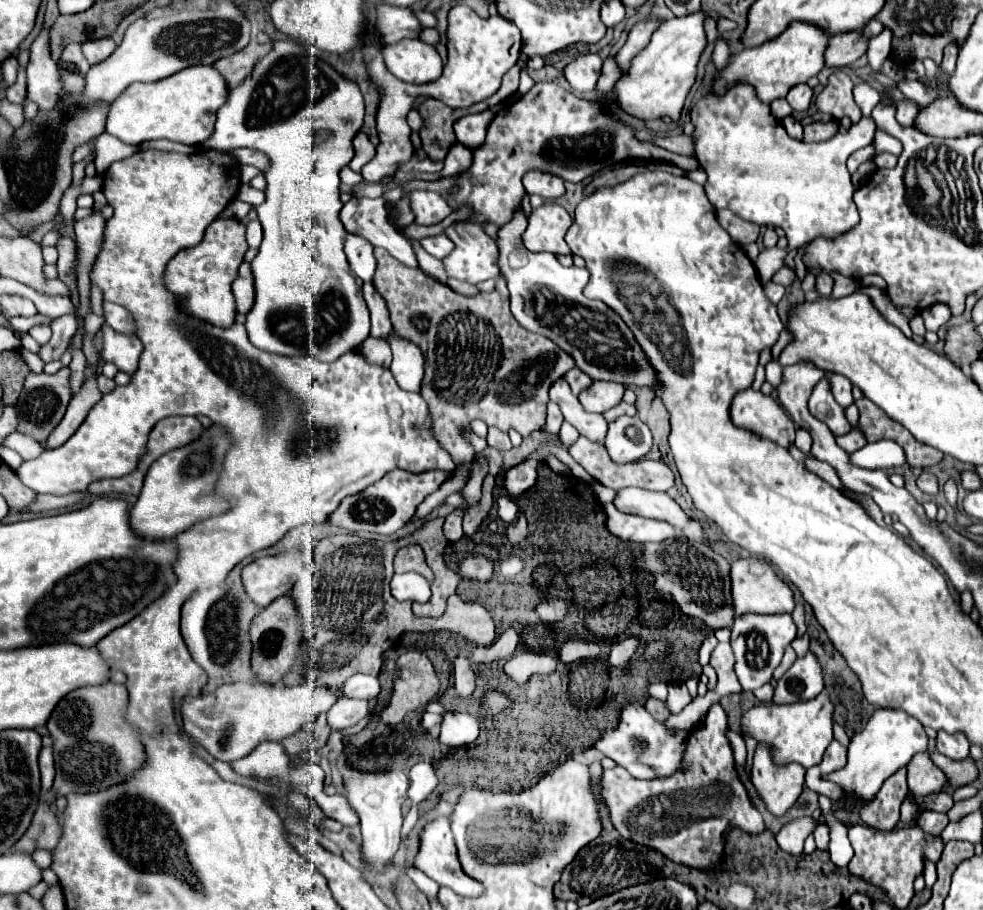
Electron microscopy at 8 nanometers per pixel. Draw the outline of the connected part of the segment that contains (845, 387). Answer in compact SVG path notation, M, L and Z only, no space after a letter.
M833 374L829 376L829 386L831 386L831 392L833 392L833 398L839 406L847 408L849 404L853 404L853 396L851 396L851 384L847 378L839 376L839 374Z

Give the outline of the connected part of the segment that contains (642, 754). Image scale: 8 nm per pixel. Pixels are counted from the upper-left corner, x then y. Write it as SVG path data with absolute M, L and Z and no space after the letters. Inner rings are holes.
M627 704L619 714L619 724L613 732L603 734L601 740L595 742L595 748L615 760L633 776L647 778L647 774L655 776L673 776L683 768L683 752L687 748L687 734L685 732L671 732L663 722L657 722L643 706Z

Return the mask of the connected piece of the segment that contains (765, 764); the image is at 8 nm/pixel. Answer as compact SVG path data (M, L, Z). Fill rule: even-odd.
M767 746L755 750L751 782L763 800L765 808L775 816L783 816L789 808L795 806L801 790L803 790L805 768L801 764L775 766L771 762L771 752Z

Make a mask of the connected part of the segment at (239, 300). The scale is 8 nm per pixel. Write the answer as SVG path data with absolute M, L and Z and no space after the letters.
M243 262L241 268L239 268L239 274L233 282L233 296L235 296L235 304L237 304L237 312L239 314L247 314L249 308L253 306L253 276L251 276L251 270L249 270L249 264Z

